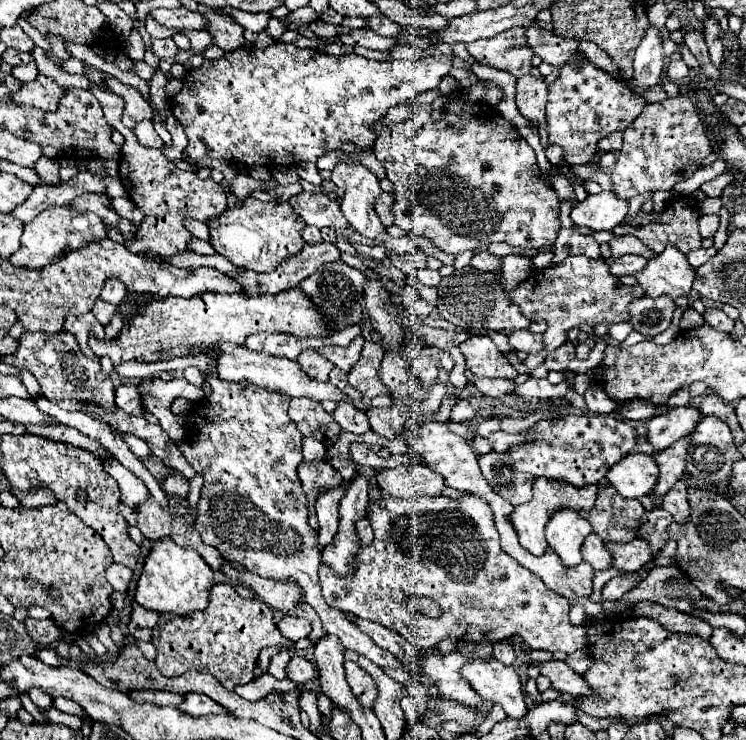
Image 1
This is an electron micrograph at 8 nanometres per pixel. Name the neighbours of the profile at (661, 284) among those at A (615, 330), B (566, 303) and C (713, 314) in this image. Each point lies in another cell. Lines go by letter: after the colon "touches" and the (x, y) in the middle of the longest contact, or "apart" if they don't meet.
A: apart
B: touches (642, 289)
C: apart

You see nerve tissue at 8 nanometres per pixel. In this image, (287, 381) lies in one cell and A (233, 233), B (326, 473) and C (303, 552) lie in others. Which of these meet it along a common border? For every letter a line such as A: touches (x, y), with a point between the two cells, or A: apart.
A: apart
B: apart
C: touches (249, 382)

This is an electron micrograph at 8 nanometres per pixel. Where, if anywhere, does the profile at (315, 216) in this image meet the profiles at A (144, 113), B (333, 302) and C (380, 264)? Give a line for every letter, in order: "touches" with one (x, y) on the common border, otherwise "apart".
A: apart
B: apart
C: touches (349, 227)

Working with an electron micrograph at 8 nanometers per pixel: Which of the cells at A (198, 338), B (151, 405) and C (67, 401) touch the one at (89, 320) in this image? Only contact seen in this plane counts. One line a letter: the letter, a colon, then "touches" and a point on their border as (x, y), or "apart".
A: touches (90, 347)
B: apart
C: touches (79, 346)

